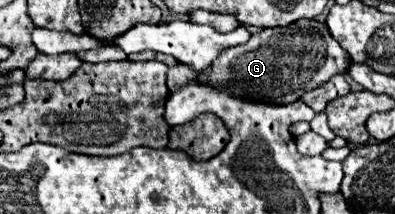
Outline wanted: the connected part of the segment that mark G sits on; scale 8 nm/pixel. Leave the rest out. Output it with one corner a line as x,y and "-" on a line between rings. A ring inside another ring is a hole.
300,19
288,27
268,27
250,37
248,43
222,49
220,55
204,71
196,73
188,65
176,63
168,69
166,83
168,89
180,91
190,81
212,85
228,93
230,97
260,101
270,105
288,105
302,97
304,91
310,91
316,85
322,85
336,73
344,73
352,61
342,51
342,47
328,33
326,23
314,19
-
300,47
300,51
296,51
-
306,49
306,51
304,51

